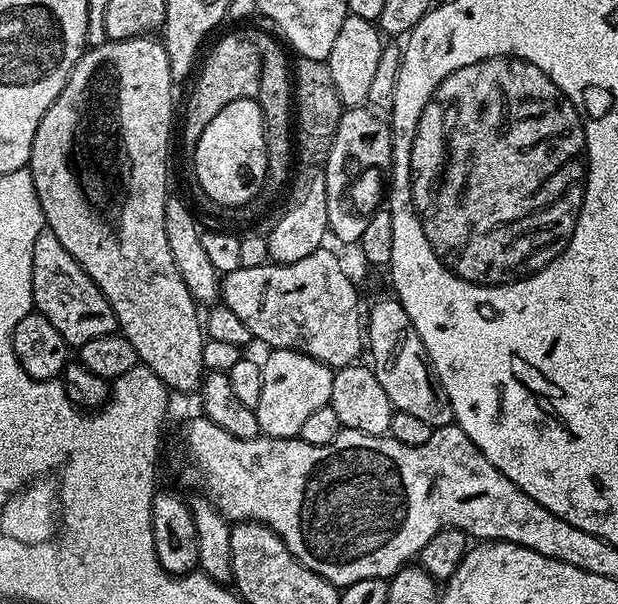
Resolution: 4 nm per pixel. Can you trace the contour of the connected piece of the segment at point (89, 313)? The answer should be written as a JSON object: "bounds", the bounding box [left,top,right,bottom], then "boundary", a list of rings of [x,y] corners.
{"bounds":[32,230,119,346],"boundary":[[[43,230],[39,234],[36,246],[32,250],[32,294],[36,311],[44,318],[48,318],[48,322],[52,322],[56,330],[60,330],[67,345],[77,346],[84,342],[92,342],[92,338],[112,336],[119,331],[116,314],[108,298],[104,298],[100,286],[96,286],[96,282],[81,268],[76,258],[72,258],[72,254],[68,254],[68,250],[60,246],[60,238],[56,238],[56,234],[52,234],[49,230]]]}

